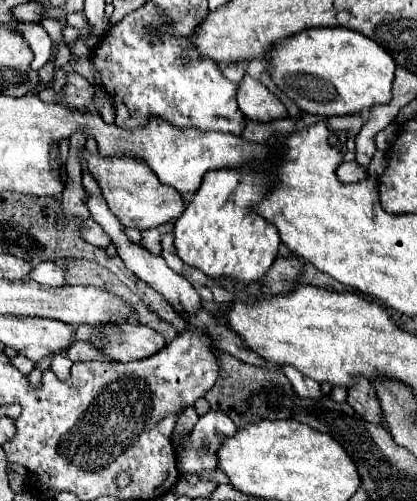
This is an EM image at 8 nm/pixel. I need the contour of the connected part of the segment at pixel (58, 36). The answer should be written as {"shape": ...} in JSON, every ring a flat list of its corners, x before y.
{"shape":[[44,18,41,20,41,24,44,29,49,33,49,36,54,42,53,50,57,53,58,47,64,43,63,40,63,28,64,25,59,22,57,19]]}

